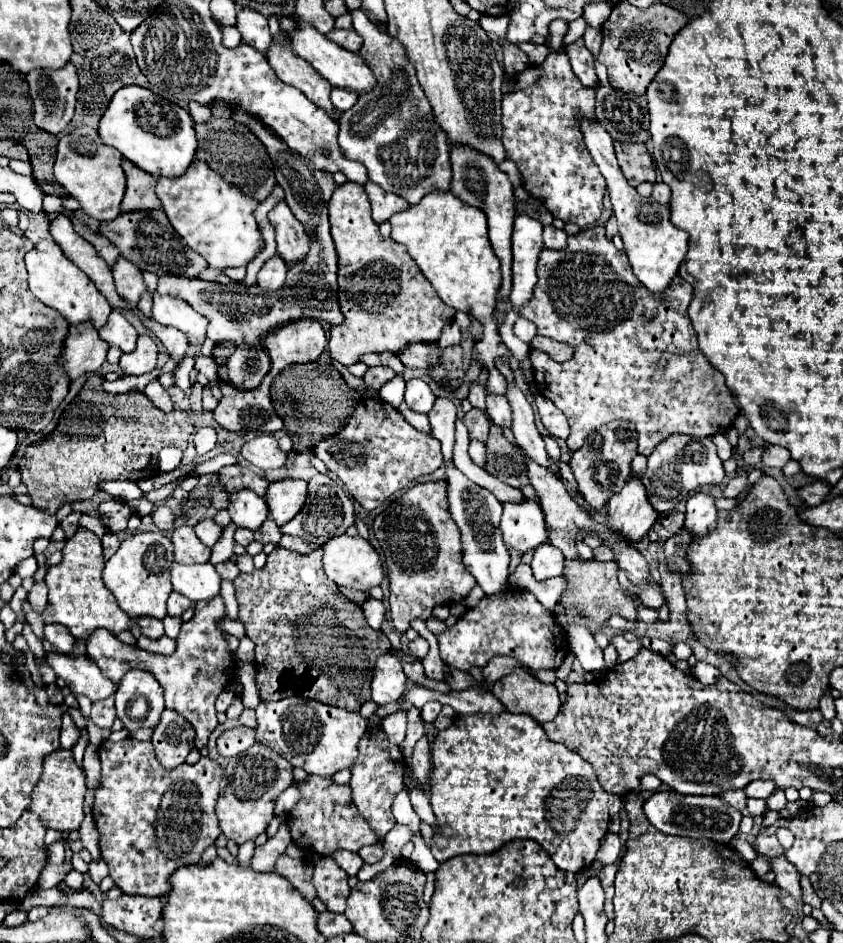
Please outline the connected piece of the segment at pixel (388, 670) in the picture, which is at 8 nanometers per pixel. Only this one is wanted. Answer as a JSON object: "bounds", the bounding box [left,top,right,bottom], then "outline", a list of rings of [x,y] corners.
{"bounds":[372,654,408,706],"outline":[[[384,654],[376,662],[372,678],[372,700],[380,706],[400,700],[408,692],[406,680],[408,678],[402,670],[402,662],[392,654]]]}

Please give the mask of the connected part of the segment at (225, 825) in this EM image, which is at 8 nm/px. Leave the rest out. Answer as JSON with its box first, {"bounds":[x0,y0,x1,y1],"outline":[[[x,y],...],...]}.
{"bounds":[208,710,294,844],"outline":[[[246,710],[242,712],[240,718],[236,720],[226,720],[224,724],[218,724],[216,730],[210,736],[208,742],[208,756],[212,760],[216,760],[224,774],[222,774],[222,784],[220,784],[220,798],[216,804],[216,816],[220,820],[220,830],[228,840],[234,840],[236,844],[244,844],[248,840],[256,840],[262,832],[266,832],[266,826],[270,824],[272,816],[274,816],[274,802],[276,798],[294,782],[292,778],[292,766],[280,758],[276,752],[272,752],[272,760],[264,758],[264,756],[254,756],[254,754],[246,754],[246,762],[238,762],[238,758],[224,758],[218,754],[216,750],[216,734],[224,732],[226,728],[232,726],[252,726],[252,712]]]}

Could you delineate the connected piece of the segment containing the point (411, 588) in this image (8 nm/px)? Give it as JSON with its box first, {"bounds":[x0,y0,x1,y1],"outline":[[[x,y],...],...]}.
{"bounds":[372,480,476,632],"outline":[[[430,480],[430,482],[416,484],[374,518],[374,526],[372,526],[374,536],[382,548],[386,572],[390,578],[390,600],[388,600],[390,616],[394,618],[394,628],[400,632],[408,630],[408,622],[414,616],[426,620],[432,614],[434,606],[460,602],[476,586],[476,580],[472,578],[472,574],[468,574],[462,562],[462,536],[460,536],[460,528],[456,526],[456,522],[448,512],[446,488],[448,488],[446,480]]]}

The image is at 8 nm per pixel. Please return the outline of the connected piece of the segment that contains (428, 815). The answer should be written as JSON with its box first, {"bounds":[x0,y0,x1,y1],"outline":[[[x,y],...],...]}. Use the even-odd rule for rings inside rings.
{"bounds":[410,788,436,826],"outline":[[[410,788],[410,800],[412,800],[412,806],[416,810],[416,814],[428,822],[430,826],[436,826],[436,816],[430,808],[430,800],[428,800],[428,794],[424,794],[424,790],[416,790],[416,788]]]}

